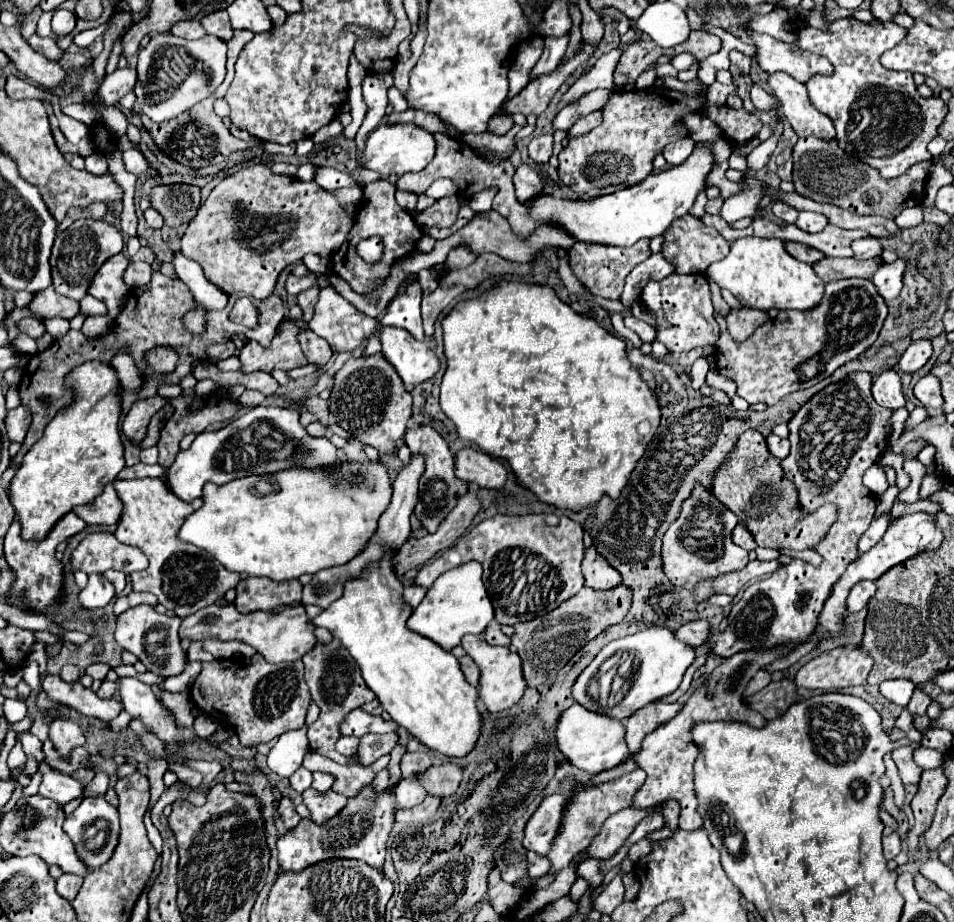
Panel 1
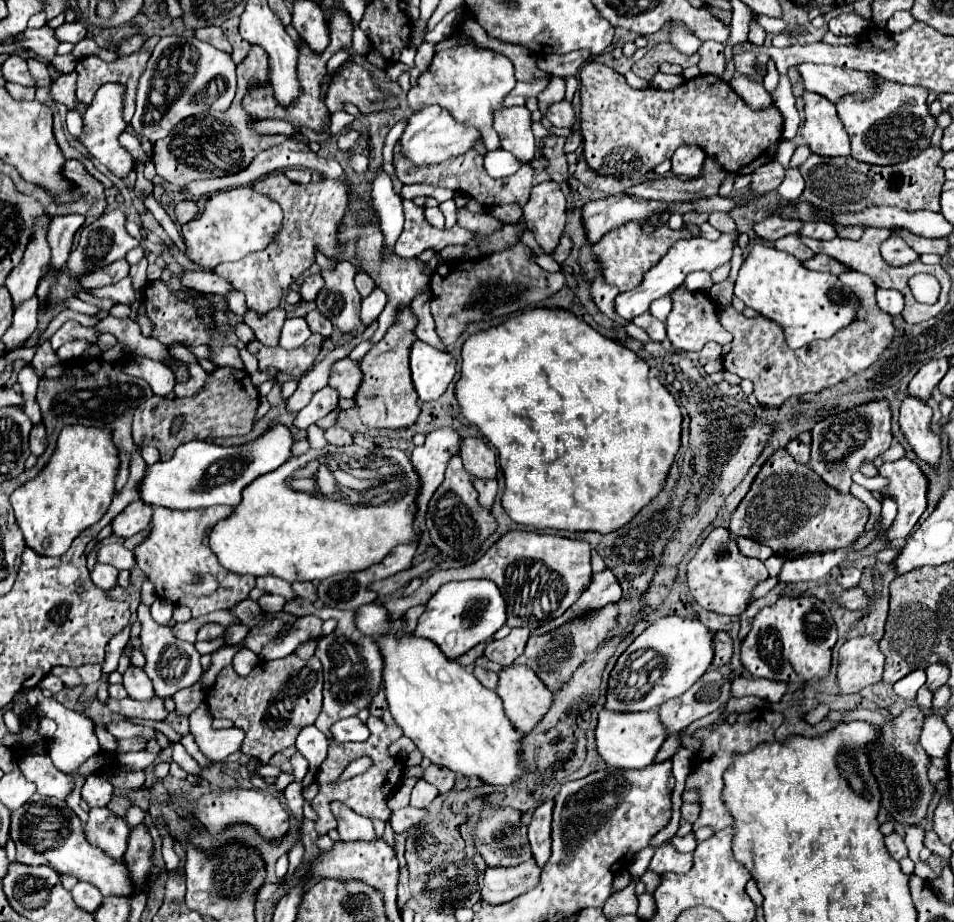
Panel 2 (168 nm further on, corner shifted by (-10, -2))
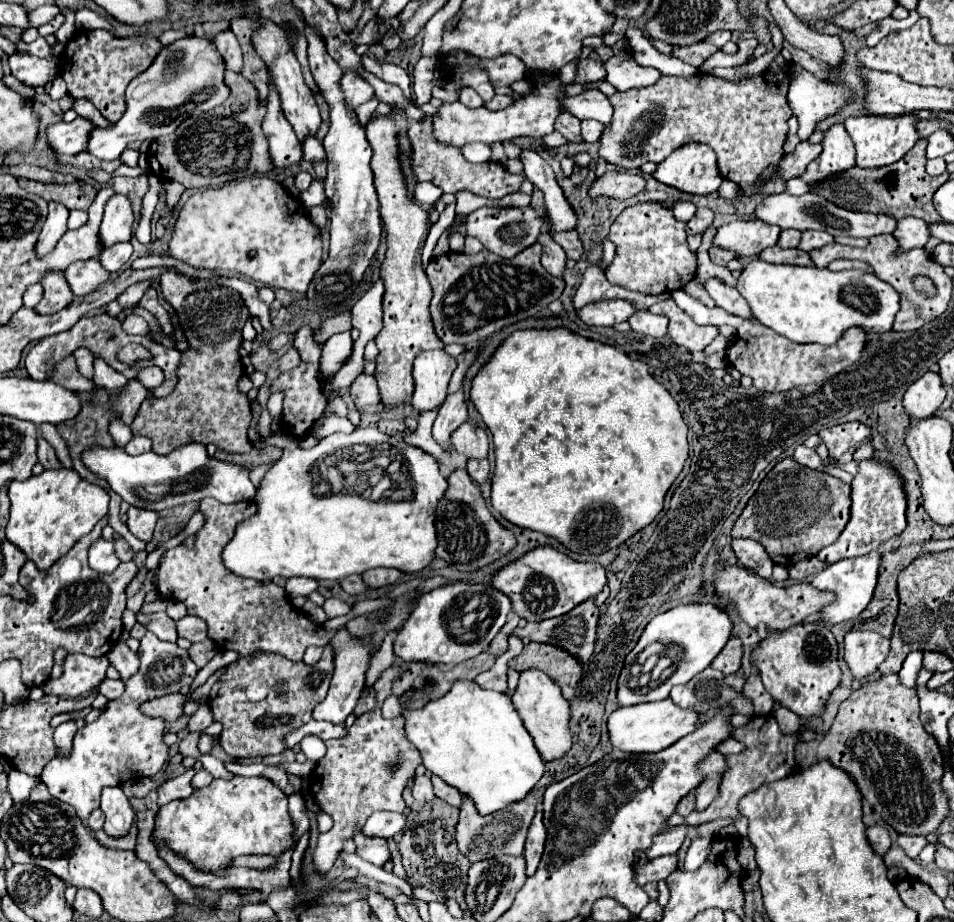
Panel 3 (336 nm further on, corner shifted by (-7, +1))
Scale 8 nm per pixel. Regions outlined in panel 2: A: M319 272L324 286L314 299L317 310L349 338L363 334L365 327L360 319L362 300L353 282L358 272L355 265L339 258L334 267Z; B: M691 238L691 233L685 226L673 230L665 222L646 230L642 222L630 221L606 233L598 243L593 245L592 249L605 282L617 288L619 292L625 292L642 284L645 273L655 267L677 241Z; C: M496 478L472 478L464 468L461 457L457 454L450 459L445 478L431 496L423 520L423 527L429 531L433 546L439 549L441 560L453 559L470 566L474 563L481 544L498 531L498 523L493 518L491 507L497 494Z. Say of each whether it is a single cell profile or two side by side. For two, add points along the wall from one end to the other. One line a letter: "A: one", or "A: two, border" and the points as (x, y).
A: one
B: one
C: two, border (472, 478), (472, 485), (476, 491), (477, 500), (490, 510)

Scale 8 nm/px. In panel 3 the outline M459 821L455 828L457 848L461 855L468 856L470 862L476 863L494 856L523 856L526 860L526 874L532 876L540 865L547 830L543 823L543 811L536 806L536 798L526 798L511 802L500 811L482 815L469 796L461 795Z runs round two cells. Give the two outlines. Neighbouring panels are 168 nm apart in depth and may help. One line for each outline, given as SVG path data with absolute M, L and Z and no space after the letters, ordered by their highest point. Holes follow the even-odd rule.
M461 795L461 798L459 821L455 828L457 848L461 855L468 856L472 863L500 855L516 857L524 855L527 832L535 813L539 809L536 806L536 798L511 802L506 808L488 813L488 815L480 814L469 796Z
M538 809L527 832L523 855L526 860L526 874L528 877L534 875L540 865L545 850L546 838L547 830L543 823L543 811Z

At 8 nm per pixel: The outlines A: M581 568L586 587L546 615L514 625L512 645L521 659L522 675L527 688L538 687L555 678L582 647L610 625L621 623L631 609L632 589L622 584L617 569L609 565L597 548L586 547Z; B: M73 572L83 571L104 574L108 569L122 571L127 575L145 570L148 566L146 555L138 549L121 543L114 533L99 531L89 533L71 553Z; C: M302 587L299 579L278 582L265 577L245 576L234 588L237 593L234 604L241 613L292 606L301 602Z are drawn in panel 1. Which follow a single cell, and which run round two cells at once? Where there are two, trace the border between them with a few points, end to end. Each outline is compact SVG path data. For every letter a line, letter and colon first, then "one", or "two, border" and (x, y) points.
A: two, border (621, 584), (619, 583), (605, 589), (586, 587)
B: one
C: one

